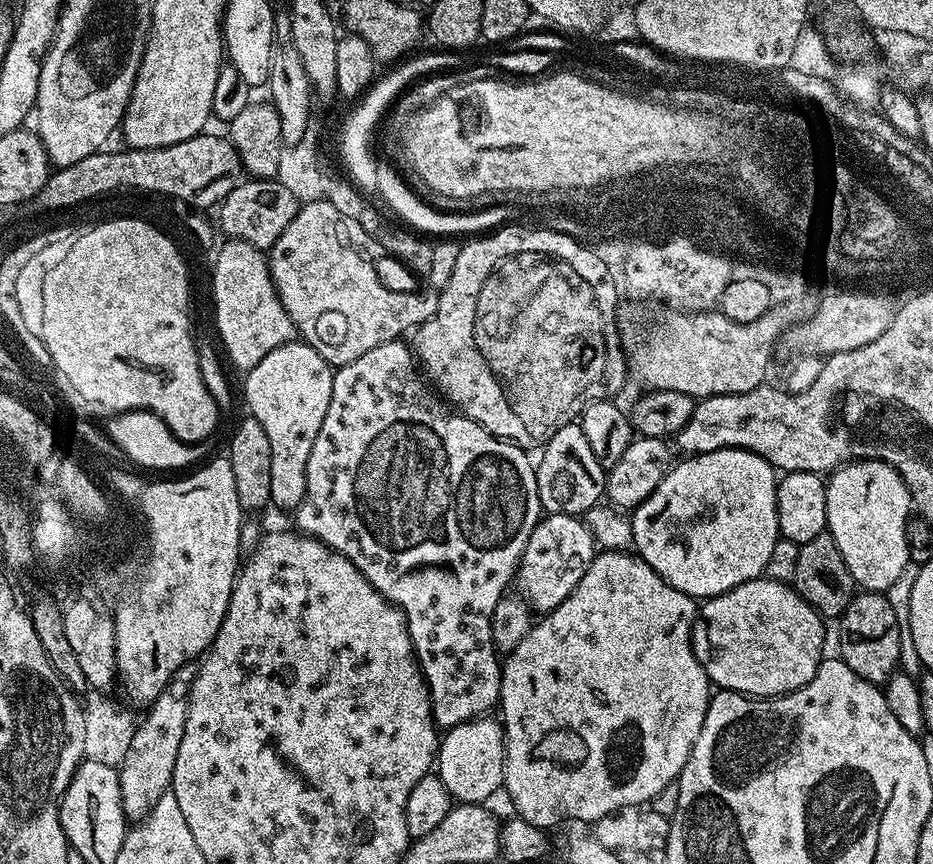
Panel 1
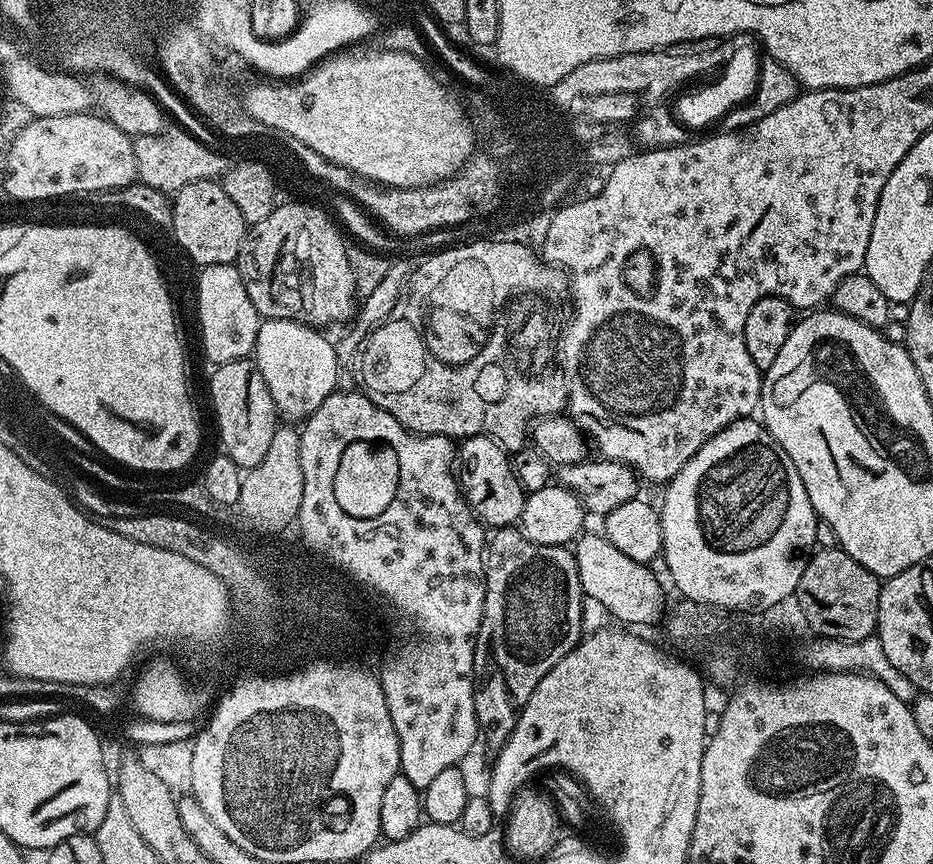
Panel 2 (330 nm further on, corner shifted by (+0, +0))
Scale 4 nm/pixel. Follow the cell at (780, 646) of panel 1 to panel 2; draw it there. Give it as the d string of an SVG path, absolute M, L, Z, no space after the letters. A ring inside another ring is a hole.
M602 534L581 535L575 541L574 555L585 597L589 601L597 600L616 619L613 621L624 626L661 623L666 612L664 592L660 589L659 578L651 572L653 569L649 565L626 558L626 554L622 554L622 550L618 550L618 546L611 544Z

